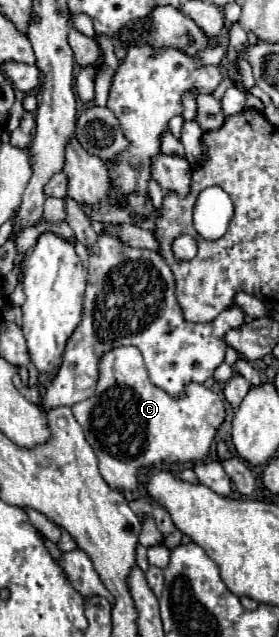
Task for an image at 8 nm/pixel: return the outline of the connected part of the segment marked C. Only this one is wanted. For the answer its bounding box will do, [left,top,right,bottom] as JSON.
[72,346,224,490]

